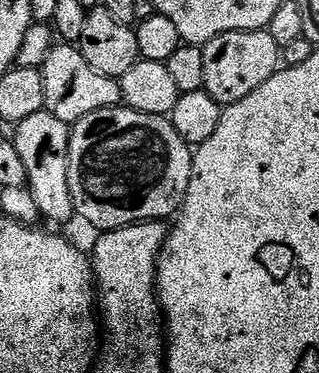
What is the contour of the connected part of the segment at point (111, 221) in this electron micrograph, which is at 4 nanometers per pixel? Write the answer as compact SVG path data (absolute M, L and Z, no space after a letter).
M121 105L98 109L98 113L90 113L90 117L82 117L82 121L71 124L70 130L70 197L76 206L76 215L97 227L97 232L122 229L135 223L168 221L179 212L190 189L194 151L185 139L178 137L178 129L174 129L171 118L138 113Z

